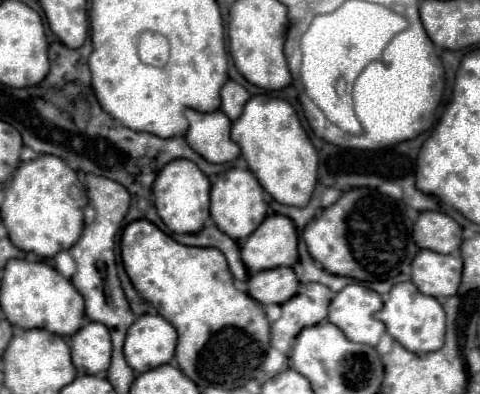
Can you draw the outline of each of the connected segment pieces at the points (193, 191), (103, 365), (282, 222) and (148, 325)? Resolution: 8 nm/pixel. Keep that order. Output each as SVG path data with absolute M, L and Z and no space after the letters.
M175 159L167 163L155 179L153 197L155 207L163 223L173 233L197 233L209 219L209 179L199 171L199 167L189 159Z
M89 321L71 341L73 365L79 375L97 375L107 371L111 363L111 337L103 323Z
M285 215L265 217L261 227L257 227L257 231L241 243L241 259L249 271L291 267L297 261L297 231L295 231L293 221Z
M141 315L127 331L125 359L133 371L145 373L173 359L177 345L175 327L161 315Z

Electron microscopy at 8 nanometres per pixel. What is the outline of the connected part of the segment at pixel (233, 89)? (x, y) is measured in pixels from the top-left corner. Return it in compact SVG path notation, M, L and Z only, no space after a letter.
M229 79L225 83L225 87L221 89L221 111L225 111L225 115L229 115L229 119L235 121L241 115L249 97L251 95L247 93L247 89L243 85Z

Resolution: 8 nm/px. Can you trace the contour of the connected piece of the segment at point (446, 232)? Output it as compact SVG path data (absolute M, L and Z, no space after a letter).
M423 211L413 227L413 241L421 249L457 253L461 247L461 225L445 213Z

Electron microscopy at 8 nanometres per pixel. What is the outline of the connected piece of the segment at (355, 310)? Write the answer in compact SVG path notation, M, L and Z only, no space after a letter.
M359 283L345 285L329 305L329 321L337 325L349 339L371 345L379 353L379 357L383 357L393 349L393 343L399 343L387 333L385 323L381 323L380 320L381 307L384 307L387 299L389 299L389 292L381 295Z

